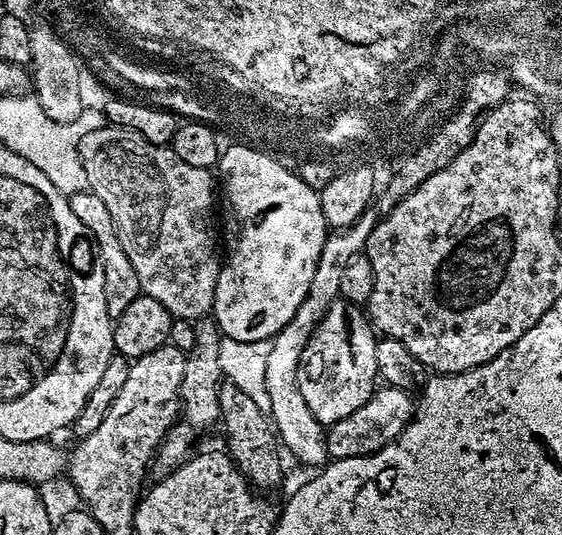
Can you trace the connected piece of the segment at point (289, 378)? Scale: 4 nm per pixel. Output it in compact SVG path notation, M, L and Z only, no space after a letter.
M367 210L360 214L348 227L327 235L324 246L320 250L320 262L316 262L316 274L312 274L312 283L308 286L308 294L304 294L304 302L292 318L288 318L288 326L284 326L272 338L272 351L268 354L268 367L264 373L264 380L268 382L268 415L277 431L281 447L287 453L291 452L302 464L327 463L326 434L323 425L308 410L303 396L300 395L298 381L298 367L300 354L304 354L304 346L308 346L308 338L316 330L316 326L324 318L324 314L332 306L332 302L339 299L340 277L352 258L352 254L364 251L372 230L380 219L379 213Z

